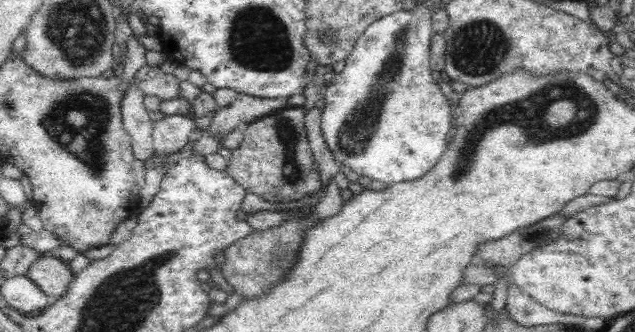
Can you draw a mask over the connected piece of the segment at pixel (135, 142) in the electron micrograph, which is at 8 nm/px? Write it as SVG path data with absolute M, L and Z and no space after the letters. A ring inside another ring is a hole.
M131 86L123 100L123 125L130 137L135 155L141 160L148 160L153 154L152 131L154 122L149 118L143 105L143 94Z

